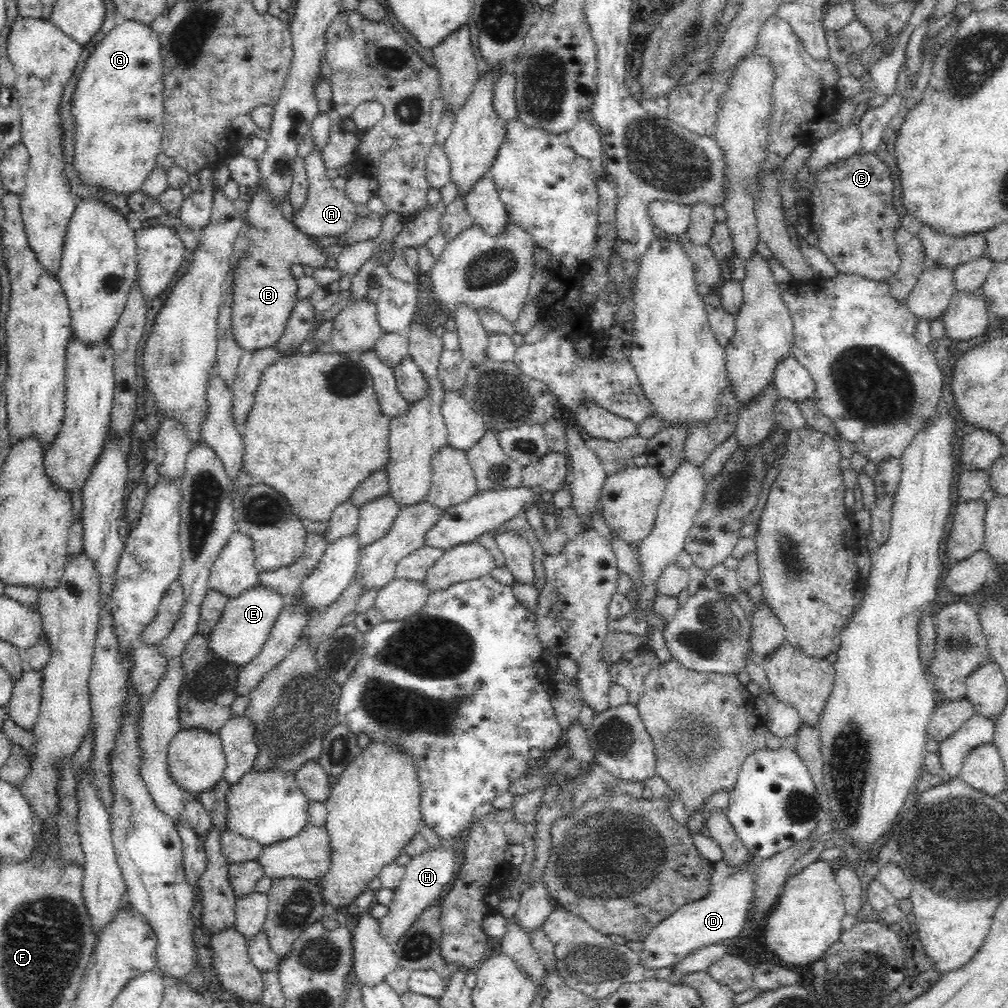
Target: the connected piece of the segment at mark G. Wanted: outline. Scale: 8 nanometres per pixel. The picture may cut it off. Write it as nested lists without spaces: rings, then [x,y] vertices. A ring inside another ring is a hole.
[[[127,19],[116,25],[87,58],[72,96],[74,162],[83,184],[93,184],[99,190],[128,196],[141,190],[156,165],[156,156],[162,151],[164,118],[164,71],[159,36],[160,33],[154,31],[150,24]]]

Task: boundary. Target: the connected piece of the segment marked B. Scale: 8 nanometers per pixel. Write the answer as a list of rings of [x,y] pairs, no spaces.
[[[265,186],[255,188],[244,216],[244,221],[251,226],[247,234],[251,243],[231,273],[231,279],[236,283],[232,331],[237,344],[246,352],[275,346],[284,336],[287,320],[298,302],[298,280],[292,275],[292,265],[326,268],[329,259],[326,246],[299,231],[286,220],[278,206]]]

